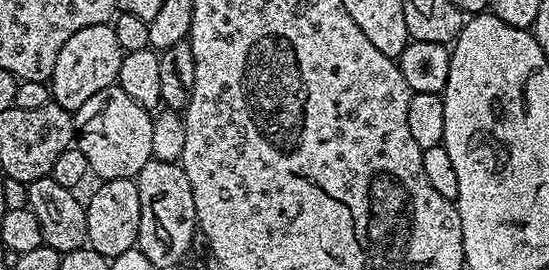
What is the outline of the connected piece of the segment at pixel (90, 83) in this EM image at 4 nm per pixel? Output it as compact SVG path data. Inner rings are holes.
M94 24L90 28L82 28L82 32L74 32L74 36L62 44L62 52L58 52L58 60L52 69L51 101L69 112L82 108L94 92L102 92L102 88L116 85L118 68L124 55L125 51L120 49L118 36L114 36L111 25Z

